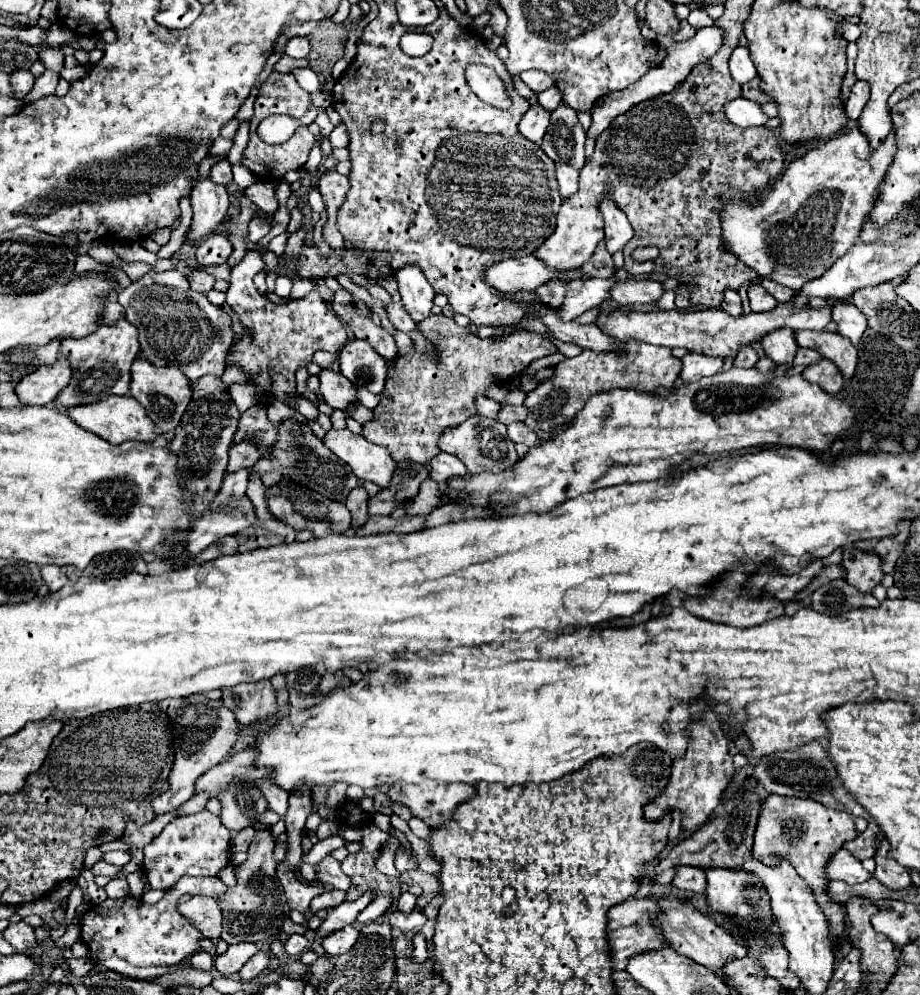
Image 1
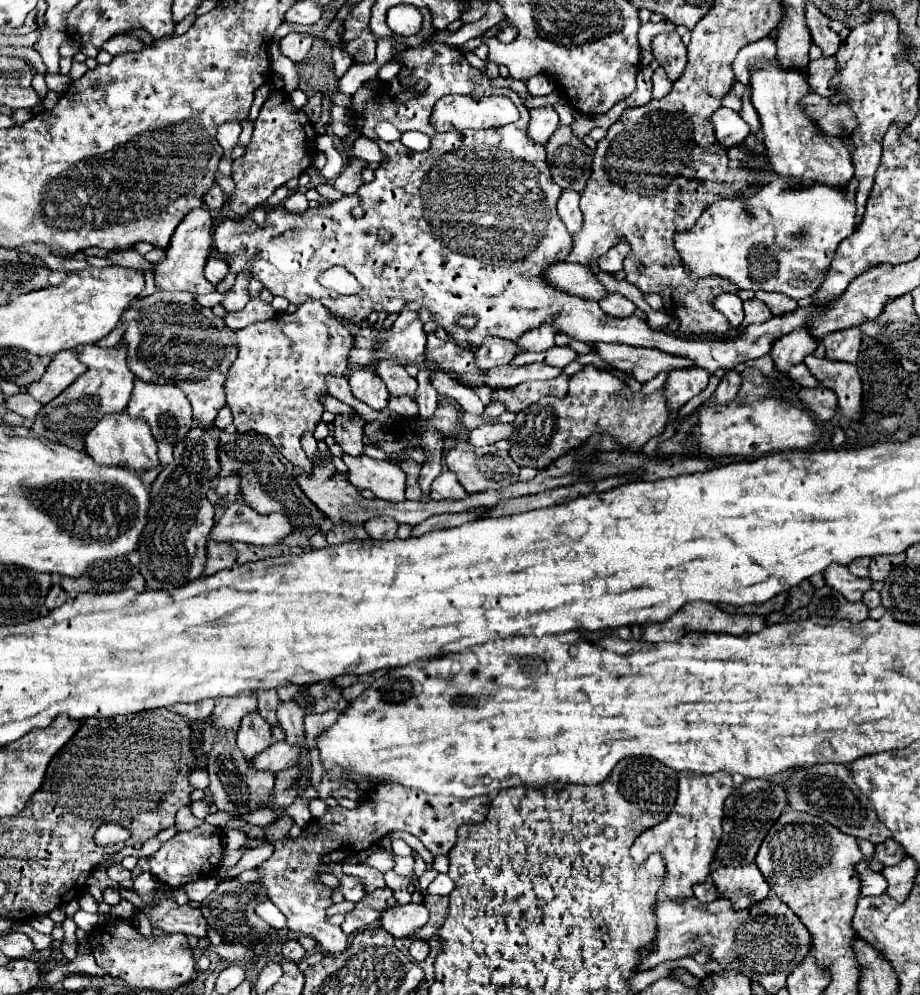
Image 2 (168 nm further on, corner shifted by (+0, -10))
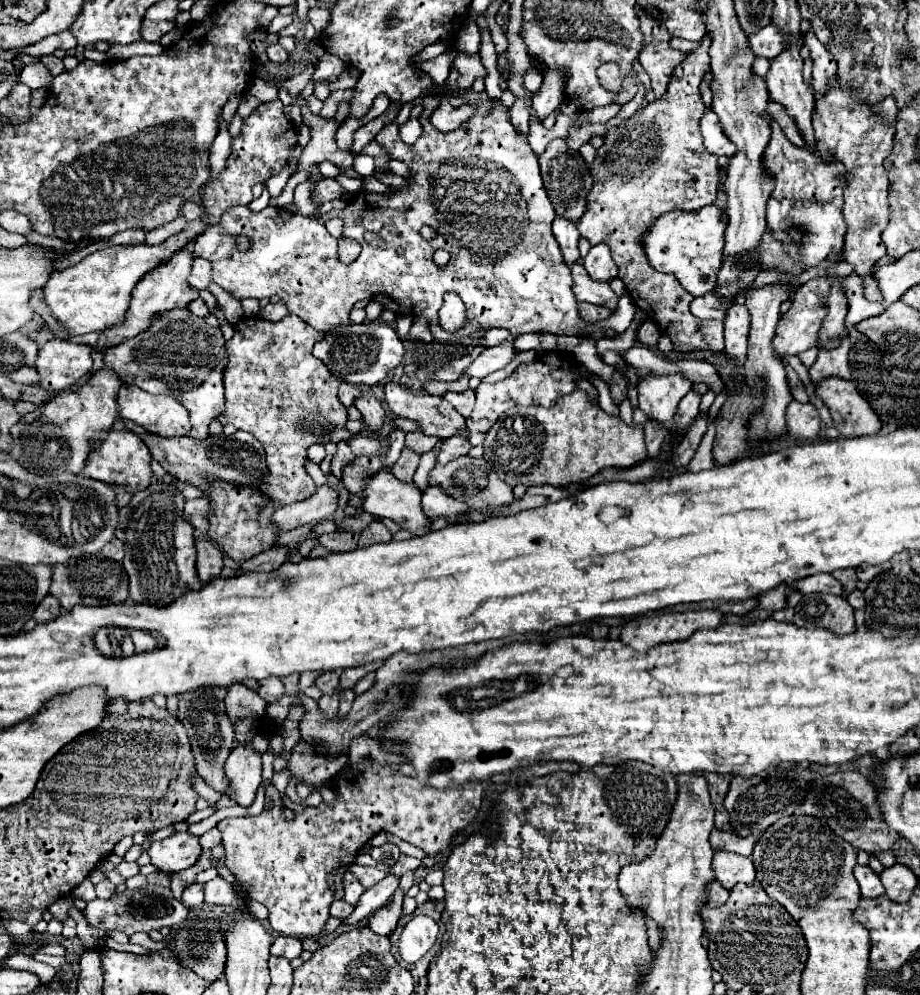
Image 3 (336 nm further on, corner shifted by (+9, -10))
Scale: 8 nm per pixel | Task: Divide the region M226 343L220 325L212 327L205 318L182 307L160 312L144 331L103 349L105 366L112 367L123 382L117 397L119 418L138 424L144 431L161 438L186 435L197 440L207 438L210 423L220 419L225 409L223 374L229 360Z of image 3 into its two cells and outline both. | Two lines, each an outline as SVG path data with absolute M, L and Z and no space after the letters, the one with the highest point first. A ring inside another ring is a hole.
M182 307L160 312L158 315L154 316L154 319L150 321L150 326L144 329L144 331L137 333L137 335L134 337L123 340L123 342L120 342L120 344L108 347L102 351L104 352L105 366L112 367L112 370L114 370L116 375L119 376L123 384L133 384L134 386L138 386L138 388L141 390L145 390L152 395L166 394L168 396L173 396L175 400L178 400L178 402L182 403L182 406L186 408L187 412L189 413L189 419L191 422L191 428L188 432L188 435L194 439L202 440L203 438L207 438L209 435L210 423L212 423L215 419L220 419L222 412L224 412L225 409L225 389L223 384L223 374L229 360L226 350L226 343L227 341L223 336L220 325L212 327L206 322L205 318L196 316L196 314L190 312L187 307Z
M123 384L117 397L119 418L138 424L144 431L161 438L173 438L188 435L191 428L189 413L182 403L166 394L152 395L133 384Z

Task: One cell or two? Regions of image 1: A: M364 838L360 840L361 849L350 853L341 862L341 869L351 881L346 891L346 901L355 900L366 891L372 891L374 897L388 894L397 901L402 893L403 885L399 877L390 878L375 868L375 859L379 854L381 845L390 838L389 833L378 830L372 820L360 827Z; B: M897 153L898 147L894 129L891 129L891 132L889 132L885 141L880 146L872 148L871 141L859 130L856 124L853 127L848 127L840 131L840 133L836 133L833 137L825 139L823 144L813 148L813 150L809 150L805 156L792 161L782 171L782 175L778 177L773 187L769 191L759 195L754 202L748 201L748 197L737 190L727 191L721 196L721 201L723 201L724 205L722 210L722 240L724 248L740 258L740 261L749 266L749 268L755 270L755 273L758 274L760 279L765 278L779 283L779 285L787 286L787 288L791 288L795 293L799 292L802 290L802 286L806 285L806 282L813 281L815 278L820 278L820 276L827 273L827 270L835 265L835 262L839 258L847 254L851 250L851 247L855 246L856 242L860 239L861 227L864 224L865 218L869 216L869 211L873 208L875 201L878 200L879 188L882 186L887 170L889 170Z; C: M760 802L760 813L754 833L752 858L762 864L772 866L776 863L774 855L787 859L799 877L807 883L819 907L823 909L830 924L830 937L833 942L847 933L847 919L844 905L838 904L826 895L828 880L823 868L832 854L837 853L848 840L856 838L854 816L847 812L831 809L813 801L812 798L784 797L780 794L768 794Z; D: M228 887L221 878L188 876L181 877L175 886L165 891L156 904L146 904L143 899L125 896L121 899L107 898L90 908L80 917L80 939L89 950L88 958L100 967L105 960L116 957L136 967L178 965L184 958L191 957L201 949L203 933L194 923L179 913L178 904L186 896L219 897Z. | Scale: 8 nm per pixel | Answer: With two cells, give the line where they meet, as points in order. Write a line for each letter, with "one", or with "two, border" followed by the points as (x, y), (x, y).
A: one
B: one
C: one
D: one

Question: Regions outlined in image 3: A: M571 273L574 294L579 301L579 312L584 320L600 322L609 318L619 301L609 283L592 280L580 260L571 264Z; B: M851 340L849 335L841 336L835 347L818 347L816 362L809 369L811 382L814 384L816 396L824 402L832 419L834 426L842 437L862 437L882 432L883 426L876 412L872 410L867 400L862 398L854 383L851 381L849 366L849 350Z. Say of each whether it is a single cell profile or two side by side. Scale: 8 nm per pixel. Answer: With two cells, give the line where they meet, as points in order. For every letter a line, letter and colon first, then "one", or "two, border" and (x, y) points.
A: two, border (579, 302), (588, 301), (597, 305), (605, 305), (612, 311)
B: two, border (850, 379), (838, 375), (828, 375), (814, 383)

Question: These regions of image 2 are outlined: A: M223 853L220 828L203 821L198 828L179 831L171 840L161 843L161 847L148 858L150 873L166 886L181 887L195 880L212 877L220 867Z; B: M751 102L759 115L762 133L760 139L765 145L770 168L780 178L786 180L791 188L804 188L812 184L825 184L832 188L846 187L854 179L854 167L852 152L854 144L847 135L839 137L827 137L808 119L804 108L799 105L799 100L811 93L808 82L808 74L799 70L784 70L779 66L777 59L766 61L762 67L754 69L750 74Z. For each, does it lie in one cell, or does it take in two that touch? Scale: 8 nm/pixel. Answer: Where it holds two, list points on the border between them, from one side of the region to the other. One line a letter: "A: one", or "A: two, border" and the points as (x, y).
A: one
B: one

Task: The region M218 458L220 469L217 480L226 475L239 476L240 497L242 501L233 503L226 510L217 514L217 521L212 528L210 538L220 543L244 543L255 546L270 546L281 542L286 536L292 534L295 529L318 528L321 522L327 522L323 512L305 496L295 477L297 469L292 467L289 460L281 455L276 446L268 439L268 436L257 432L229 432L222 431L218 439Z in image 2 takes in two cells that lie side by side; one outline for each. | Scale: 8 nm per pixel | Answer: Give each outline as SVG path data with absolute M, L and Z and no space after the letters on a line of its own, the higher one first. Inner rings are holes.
M222 431L218 439L218 458L220 469L217 480L226 475L239 476L240 497L242 497L242 501L250 506L250 508L253 508L255 512L262 515L281 512L281 514L288 516L294 529L319 529L319 524L321 524L321 522L327 522L327 518L323 515L323 512L309 500L309 497L305 496L303 490L301 490L301 487L299 487L298 482L295 480L295 477L298 475L297 469L292 467L289 460L281 455L281 452L279 452L273 442L268 439L268 436L264 436L257 432L242 433L237 431L235 434L231 434Z
M238 501L217 514L210 538L220 543L244 543L270 546L295 531L287 515L281 512L262 515Z

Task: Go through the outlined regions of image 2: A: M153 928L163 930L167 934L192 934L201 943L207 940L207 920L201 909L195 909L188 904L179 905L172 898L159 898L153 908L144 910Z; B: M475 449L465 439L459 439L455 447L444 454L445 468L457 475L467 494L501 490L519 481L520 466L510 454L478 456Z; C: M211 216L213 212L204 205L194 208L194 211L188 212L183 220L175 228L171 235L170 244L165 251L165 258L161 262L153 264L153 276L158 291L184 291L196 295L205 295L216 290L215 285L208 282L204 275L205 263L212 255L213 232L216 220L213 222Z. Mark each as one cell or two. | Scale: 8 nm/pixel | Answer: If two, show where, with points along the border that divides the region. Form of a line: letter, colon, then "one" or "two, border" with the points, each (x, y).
A: one
B: one
C: one

